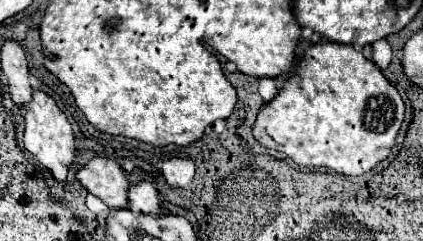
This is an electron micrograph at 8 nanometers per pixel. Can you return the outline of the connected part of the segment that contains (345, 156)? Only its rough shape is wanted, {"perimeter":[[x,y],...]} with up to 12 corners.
{"perimeter":[[319,42],[253,124],[299,166],[361,176],[389,156],[399,92]]}

